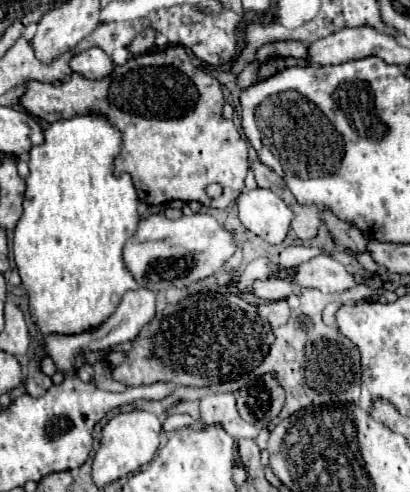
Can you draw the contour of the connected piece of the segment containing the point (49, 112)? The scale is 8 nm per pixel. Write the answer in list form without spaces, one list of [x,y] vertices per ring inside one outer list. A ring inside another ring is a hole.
[[[176,45],[166,47],[162,51],[132,57],[128,59],[126,65],[114,67],[112,77],[108,75],[96,81],[90,81],[78,73],[72,73],[72,77],[60,85],[30,81],[20,103],[28,113],[48,123],[88,113],[108,117],[108,121],[122,135],[120,155],[116,155],[114,171],[118,175],[128,173],[134,181],[140,201],[148,205],[160,205],[164,201],[168,203],[180,199],[184,203],[198,201],[202,205],[222,209],[228,207],[244,189],[244,177],[250,167],[246,139],[242,137],[242,133],[238,133],[234,121],[222,117],[224,95],[220,83],[212,75],[204,73],[200,67],[194,65],[194,59],[186,47]],[[210,183],[222,185],[222,195],[218,199],[210,199],[206,195],[206,185]]]

